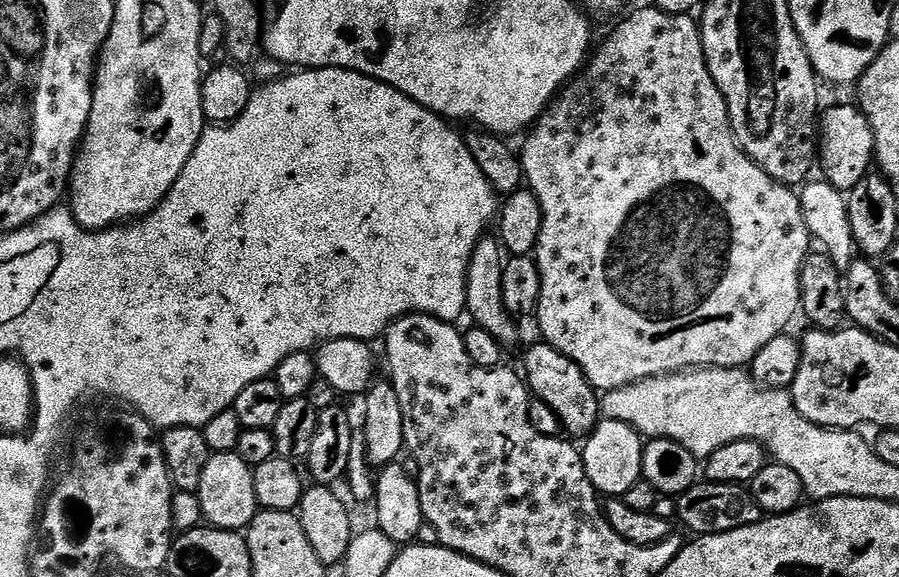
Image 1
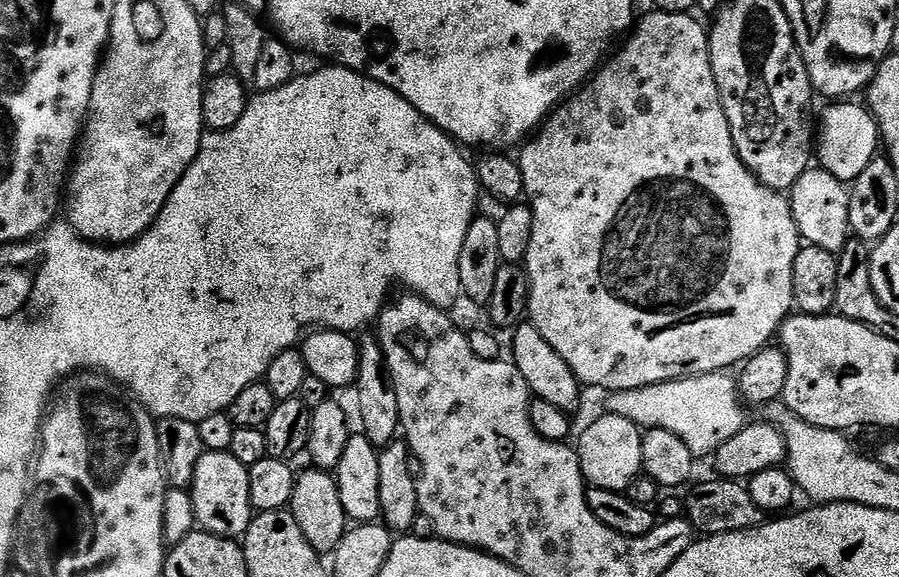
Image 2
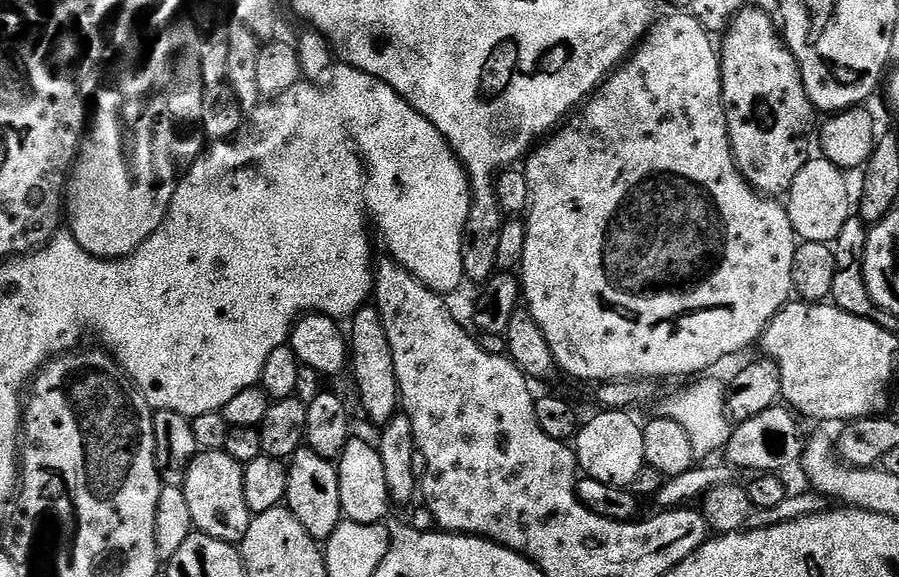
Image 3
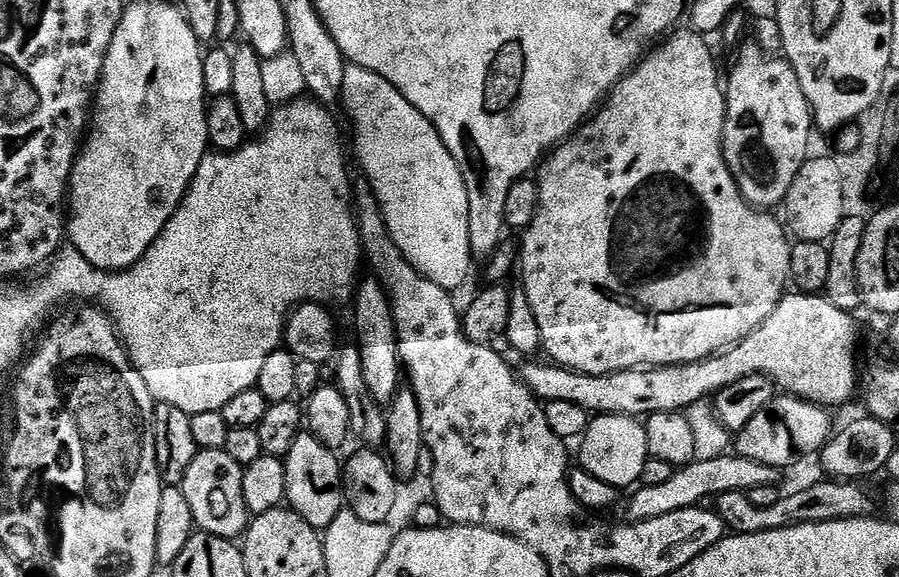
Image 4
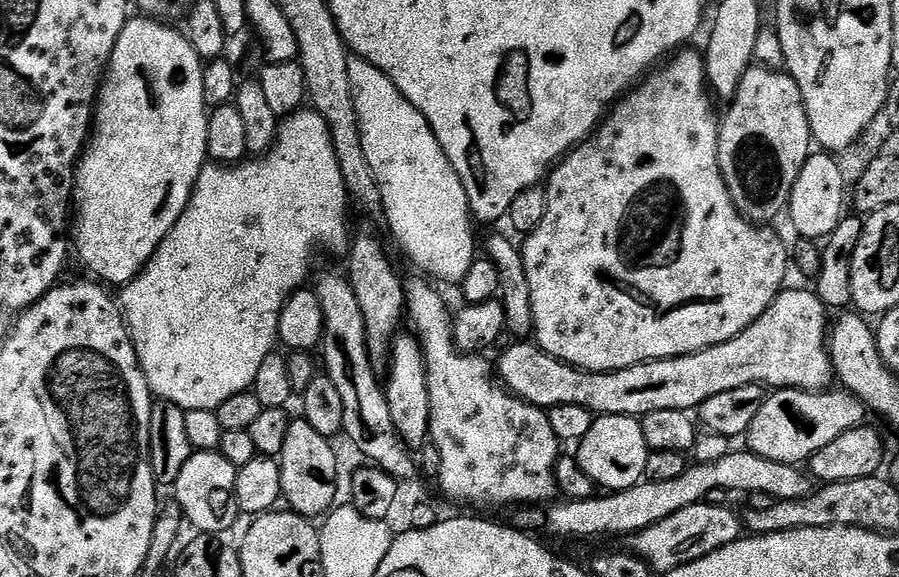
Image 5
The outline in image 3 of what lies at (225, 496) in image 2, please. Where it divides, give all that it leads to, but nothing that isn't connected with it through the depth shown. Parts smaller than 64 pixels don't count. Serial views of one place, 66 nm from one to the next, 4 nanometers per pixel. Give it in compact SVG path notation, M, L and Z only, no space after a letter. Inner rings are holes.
M224 451L200 452L189 461L182 485L186 503L190 506L190 518L195 531L205 532L210 538L218 538L227 544L239 545L246 538L248 523L253 513L246 506L244 470Z

